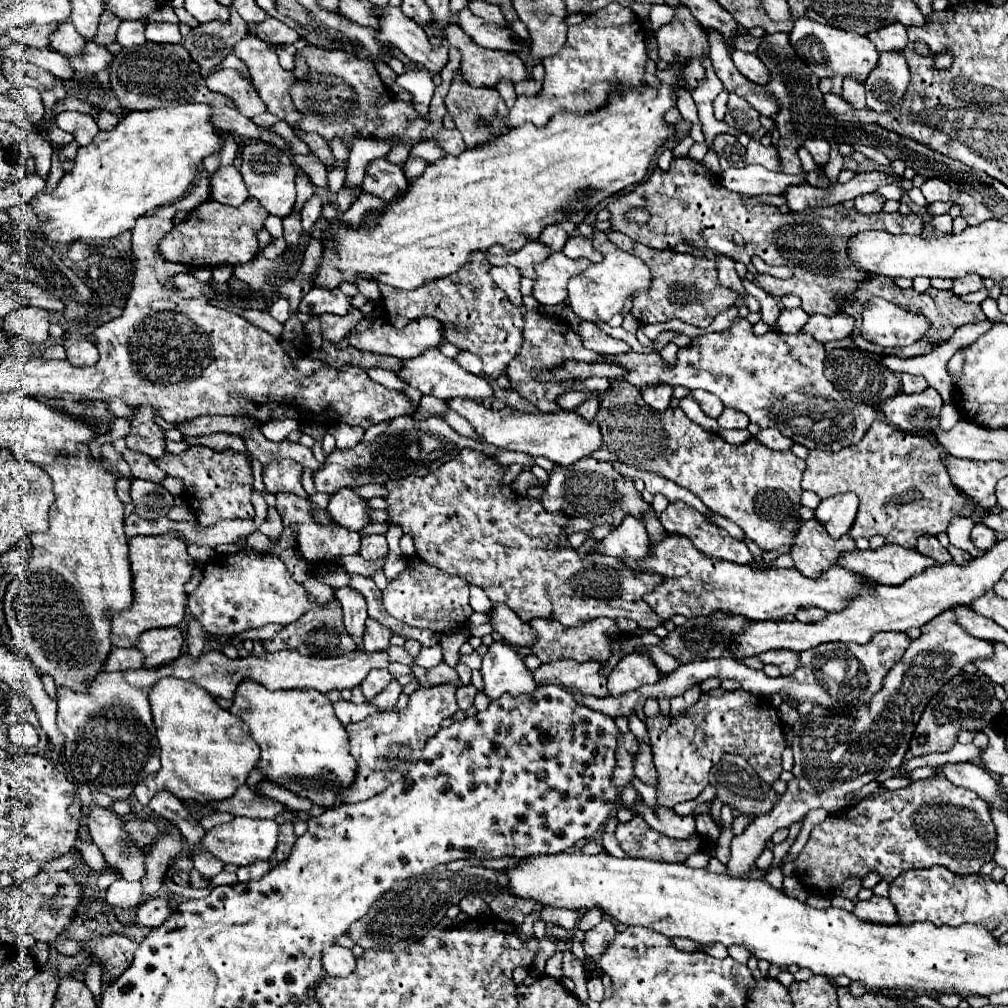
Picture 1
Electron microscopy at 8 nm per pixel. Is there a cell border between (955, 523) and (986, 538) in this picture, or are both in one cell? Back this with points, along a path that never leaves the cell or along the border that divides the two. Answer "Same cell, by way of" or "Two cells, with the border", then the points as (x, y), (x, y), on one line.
Two cells, with the border (975, 523), (974, 529), (971, 531), (970, 534), (970, 540), (977, 549), (980, 549), (984, 552)

